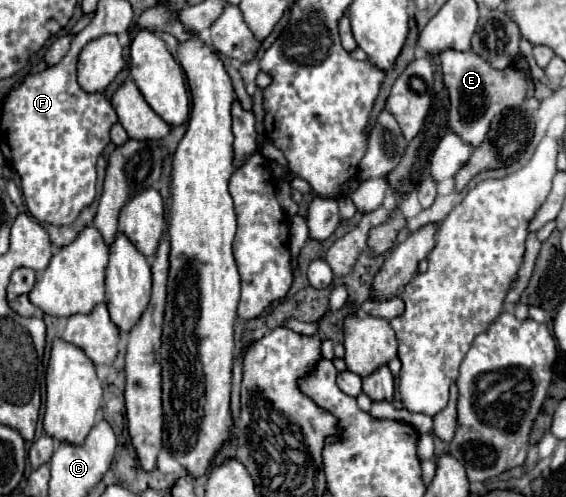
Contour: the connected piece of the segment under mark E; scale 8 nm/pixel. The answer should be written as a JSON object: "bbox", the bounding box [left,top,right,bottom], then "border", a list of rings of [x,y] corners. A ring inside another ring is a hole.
{"bbox":[439,50,527,148],"border":[[[445,50],[439,58],[443,68],[443,80],[451,100],[449,130],[455,132],[465,144],[477,148],[487,136],[495,114],[499,114],[503,108],[515,108],[523,104],[523,100],[527,98],[527,78],[515,68],[505,68],[503,72],[489,68],[489,64],[485,64],[485,60],[481,60],[481,56],[477,56],[473,50]]]}

